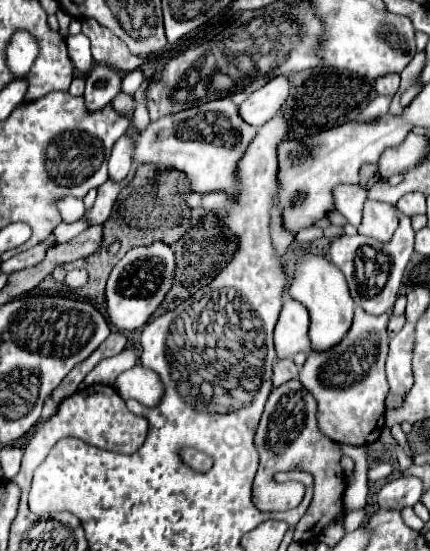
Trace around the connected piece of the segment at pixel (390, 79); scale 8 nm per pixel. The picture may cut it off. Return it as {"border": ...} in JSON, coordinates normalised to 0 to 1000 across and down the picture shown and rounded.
{"border":[[[930,136],[884,140],[874,147],[874,169],[879,172],[916,172],[926,165],[926,154],[930,154]]]}

